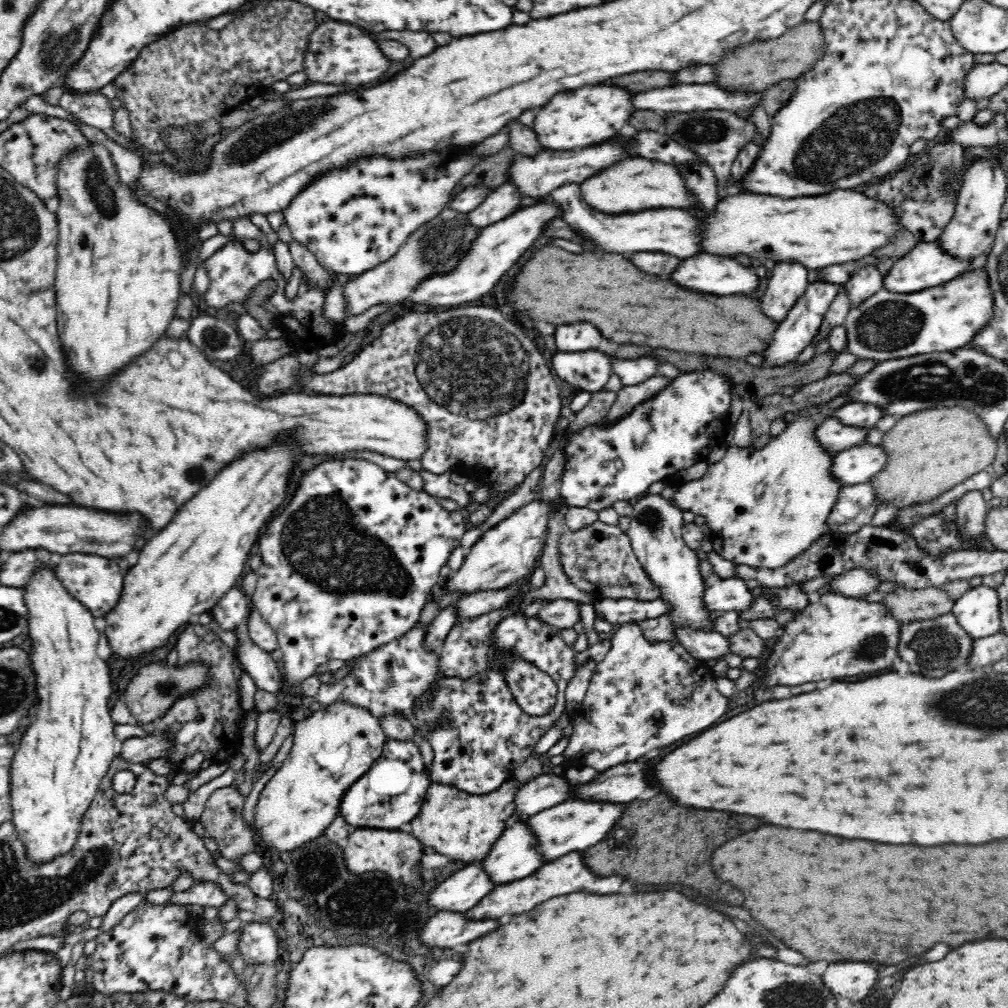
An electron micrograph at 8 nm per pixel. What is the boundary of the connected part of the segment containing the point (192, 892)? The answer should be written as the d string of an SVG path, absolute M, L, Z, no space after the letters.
M195 882L182 892L175 892L169 902L172 904L222 906L229 896L217 882Z

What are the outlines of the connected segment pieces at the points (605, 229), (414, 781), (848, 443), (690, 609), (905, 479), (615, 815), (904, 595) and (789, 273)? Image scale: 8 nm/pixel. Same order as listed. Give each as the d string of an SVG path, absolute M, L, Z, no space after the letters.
M572 182L556 188L549 197L564 211L563 220L578 231L588 243L594 242L598 248L606 252L664 252L678 258L698 256L702 230L700 222L680 208L658 208L658 210L644 210L636 214L622 214L622 216L607 216L593 210L584 201L580 185Z
M388 739L384 746L384 754L342 798L340 817L352 828L398 830L402 824L408 824L416 816L432 782L431 769L424 763L417 747L410 742Z
M836 416L824 419L815 430L817 441L831 452L837 453L847 448L867 443L870 428L858 428L844 424Z
M646 494L633 502L631 522L626 533L632 550L640 561L640 568L658 587L660 599L668 605L666 617L675 629L692 629L698 632L714 630L716 619L712 619L710 610L705 606L704 593L707 589L702 573L701 560L697 551L690 548L683 539L682 511L674 507L670 500L660 495Z
M932 408L921 410L898 419L898 422L883 437L882 448L888 454L885 467L870 482L876 491L879 502L890 502L896 508L928 502L939 494L963 484L986 466L994 462L996 440L988 432L986 424L968 408Z
M565 800L552 808L542 810L531 817L524 817L537 842L540 842L542 856L546 862L556 860L574 850L586 850L600 842L610 830L612 824L620 818L620 806L612 802L586 802L586 800Z
M936 587L914 589L897 589L884 598L883 603L900 623L919 620L932 620L952 613L955 600Z
M800 264L774 266L766 290L759 298L761 309L768 318L780 323L786 318L809 285L808 273L809 270Z

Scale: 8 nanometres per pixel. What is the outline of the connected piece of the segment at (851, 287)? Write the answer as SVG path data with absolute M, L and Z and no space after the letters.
M866 266L860 272L856 272L848 283L844 284L846 297L848 297L848 311L860 306L865 300L874 296L876 292L884 289L884 278L874 266Z

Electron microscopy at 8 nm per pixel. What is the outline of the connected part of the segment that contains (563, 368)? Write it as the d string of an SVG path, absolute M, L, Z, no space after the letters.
M605 348L583 352L556 351L552 357L552 368L564 382L589 393L602 390L613 373Z

